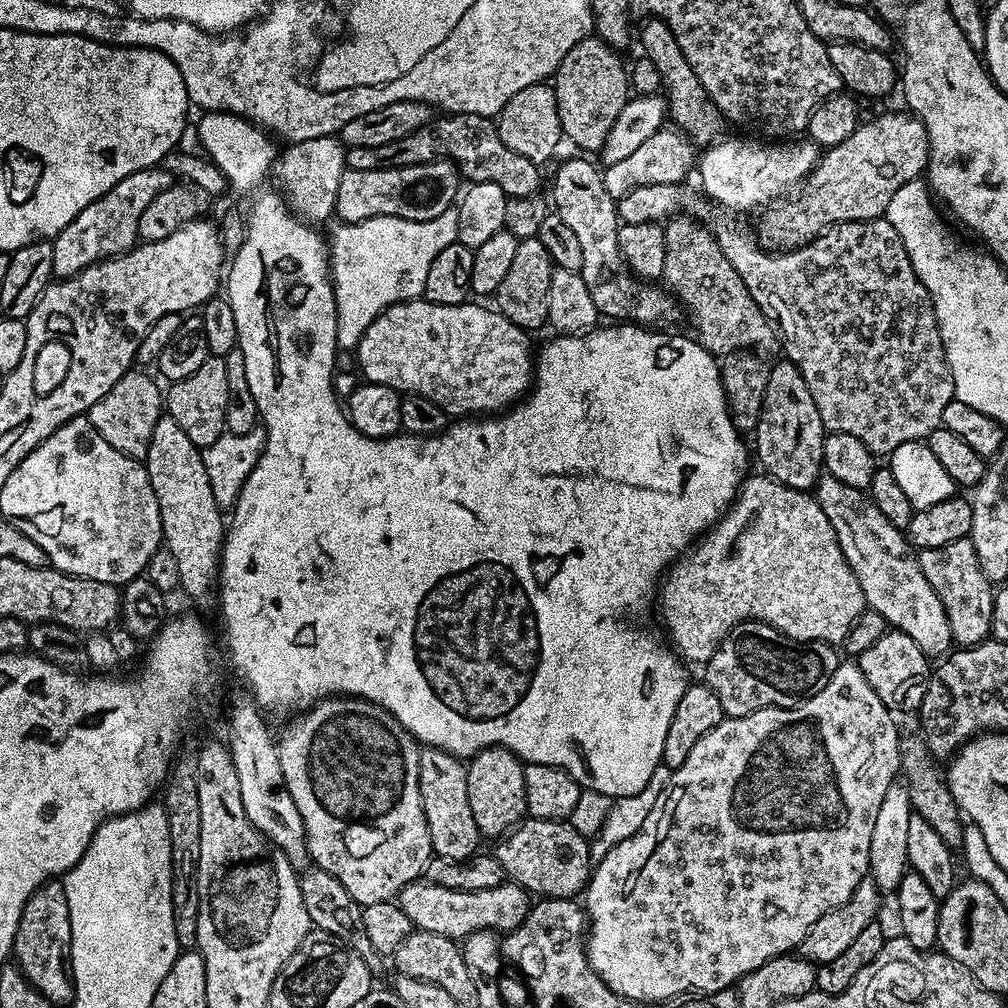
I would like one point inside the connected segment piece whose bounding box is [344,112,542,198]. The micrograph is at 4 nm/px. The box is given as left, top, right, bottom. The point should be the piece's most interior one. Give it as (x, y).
(472, 143)

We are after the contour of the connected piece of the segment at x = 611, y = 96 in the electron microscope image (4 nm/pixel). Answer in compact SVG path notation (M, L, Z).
M585 38L579 40L570 50L570 54L566 54L566 58L562 58L562 62L556 67L554 87L561 133L567 139L569 136L578 147L592 152L588 154L599 153L604 147L610 128L614 126L614 120L618 118L618 114L622 114L622 106L626 106L630 98L630 72L626 64L620 61L620 56L621 53L617 49L605 44L603 40Z

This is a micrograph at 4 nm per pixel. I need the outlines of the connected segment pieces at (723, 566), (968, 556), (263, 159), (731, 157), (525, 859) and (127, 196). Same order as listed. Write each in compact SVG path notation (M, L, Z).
M767 474L759 475L749 475L745 479L744 483L740 485L740 491L736 499L732 502L732 507L707 532L701 535L698 543L691 551L681 556L675 564L669 567L662 583L659 585L658 604L660 600L660 616L664 619L665 626L668 627L669 637L667 636L667 639L676 655L689 665L707 665L708 659L718 650L724 635L734 625L741 624L744 620L760 620L763 624L774 626L782 634L786 634L795 640L823 640L826 644L840 646L843 645L846 634L850 634L856 619L864 613L866 605L862 594L862 586L858 586L858 578L854 578L854 570L850 570L850 566L842 554L842 546L838 546L834 526L830 526L826 514L822 514L822 506L818 506L815 495L811 491L803 492L797 488L779 484Z
M971 539L950 542L937 548L922 548L918 555L922 574L926 574L926 582L934 586L934 594L938 594L946 610L953 641L960 646L971 646L989 639L990 614L994 610L994 584L986 578Z
M204 112L196 124L203 155L220 167L220 172L240 192L256 188L273 171L278 155L277 141L265 129L243 116L229 112Z
M802 138L771 142L746 140L738 143L721 139L709 145L703 151L705 154L701 162L700 159L698 162L705 195L732 210L759 209L766 193L801 183L819 163L819 145L808 138L800 139Z
M525 819L507 836L495 841L494 855L502 862L505 877L529 894L550 899L573 899L588 887L594 871L589 841L568 820Z
M164 166L143 168L118 182L102 198L90 202L74 222L70 222L51 241L54 250L53 277L76 276L83 268L98 260L119 256L135 248L138 243L138 218L142 218L142 210L174 183L174 176Z

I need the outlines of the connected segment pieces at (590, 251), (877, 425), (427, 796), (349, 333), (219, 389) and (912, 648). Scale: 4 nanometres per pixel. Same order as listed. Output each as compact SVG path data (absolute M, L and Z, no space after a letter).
M588 160L566 161L565 164L557 170L556 177L554 177L552 180L552 196L550 195L550 200L551 203L554 205L555 215L560 216L562 218L562 222L566 222L566 226L570 226L570 230L574 230L574 235L576 235L576 237L578 238L578 243L582 245L582 266L580 267L579 273L582 276L583 281L586 282L587 289L590 290L590 295L594 300L594 305L597 307L597 310L601 317L606 318L606 316L612 316L608 318L611 318L613 321L616 322L628 321L641 326L672 326L668 324L674 323L675 320L679 318L679 316L682 316L682 305L680 301L677 300L676 297L668 291L667 287L661 286L659 283L656 282L645 282L637 278L634 275L632 269L628 267L627 262L625 262L624 255L620 253L620 247L616 245L616 230L618 227L618 217L616 214L617 200L615 200L614 198L610 198L610 194L606 190L604 173L599 167L596 169L595 166L592 165L591 162Z
M887 218L878 220L855 220L849 224L835 224L827 232L823 232L817 240L809 244L803 244L801 248L791 248L789 252L773 252L767 248L761 248L760 241L755 235L743 232L732 224L715 225L716 241L722 246L722 254L738 270L740 277L746 282L746 290L750 290L750 298L758 302L762 314L774 322L782 337L783 355L791 360L794 366L806 378L806 386L810 386L810 395L814 398L814 406L818 406L818 414L822 414L822 422L828 432L841 432L842 434L854 434L858 442L865 443L866 447L877 457L884 458L896 447L911 440L923 441L935 428L941 427L940 419L942 410L952 401L956 395L954 390L954 378L950 374L948 355L942 342L942 334L938 330L938 322L934 314L934 306L926 286L914 274L914 266L906 254L906 246L902 246L902 238L898 238L898 230L890 226Z
M424 746L420 749L418 786L422 794L422 810L426 814L426 826L430 830L430 846L435 855L442 858L465 860L477 855L476 848L482 843L478 822L470 811L470 794L466 794L465 761L452 756L446 750Z
M453 206L443 214L438 214L438 218L430 218L426 222L397 216L379 216L360 224L336 222L331 225L332 233L326 236L326 251L330 257L332 289L336 291L337 349L356 349L366 326L370 326L370 322L374 322L374 318L378 318L378 314L385 312L390 305L423 297L430 262L434 262L434 258L438 258L446 246L457 243L458 212L458 208Z
M208 355L206 362L194 370L194 374L186 374L186 378L173 380L166 388L167 415L182 426L186 438L194 442L194 446L203 450L215 439L224 434L226 429L226 402L228 401L228 383L226 382L226 359L222 356Z
M895 630L884 633L870 650L866 650L858 658L862 674L866 674L866 682L870 682L870 690L882 698L882 702L890 710L897 713L919 709L922 698L926 694L930 675L930 660L914 643L914 638Z

